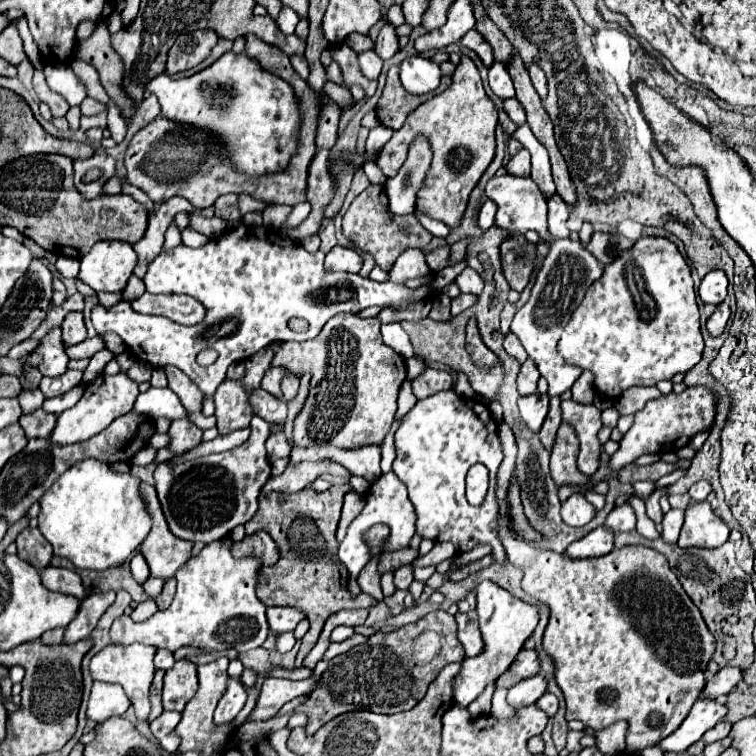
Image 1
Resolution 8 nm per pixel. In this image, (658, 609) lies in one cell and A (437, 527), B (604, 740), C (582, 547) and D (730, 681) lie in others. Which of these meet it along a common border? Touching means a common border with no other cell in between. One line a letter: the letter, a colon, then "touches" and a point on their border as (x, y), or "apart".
A: touches (497, 495)
B: touches (613, 724)
C: touches (586, 558)
D: touches (702, 687)

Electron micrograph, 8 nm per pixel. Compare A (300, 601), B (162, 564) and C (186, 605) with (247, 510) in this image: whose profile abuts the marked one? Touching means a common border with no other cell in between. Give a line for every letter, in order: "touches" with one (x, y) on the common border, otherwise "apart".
A: touches (256, 509)
B: touches (166, 519)
C: touches (213, 540)

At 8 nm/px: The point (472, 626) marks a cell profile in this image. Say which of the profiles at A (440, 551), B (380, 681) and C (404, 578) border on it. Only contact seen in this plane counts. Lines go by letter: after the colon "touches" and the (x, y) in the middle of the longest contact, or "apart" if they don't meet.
A: apart
B: touches (458, 637)
C: apart

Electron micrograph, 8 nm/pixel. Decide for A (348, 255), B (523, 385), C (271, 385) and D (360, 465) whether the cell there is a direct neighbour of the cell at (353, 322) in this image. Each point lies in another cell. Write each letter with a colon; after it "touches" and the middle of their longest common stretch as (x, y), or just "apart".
A: apart
B: apart
C: touches (282, 366)
D: touches (355, 448)

